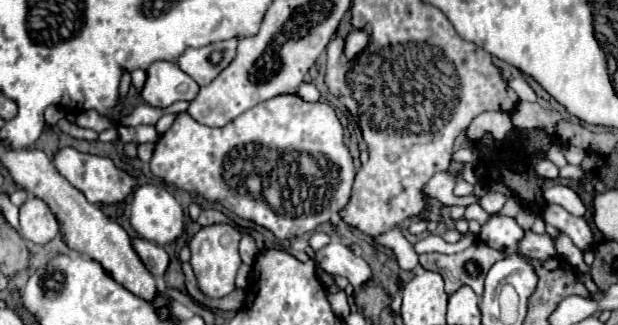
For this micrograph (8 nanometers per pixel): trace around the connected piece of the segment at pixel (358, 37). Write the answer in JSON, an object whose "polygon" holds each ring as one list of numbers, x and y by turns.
{"polygon":[[352,31,348,35,348,59,356,57,362,49,366,49,368,41,370,41,370,37,366,31]]}

